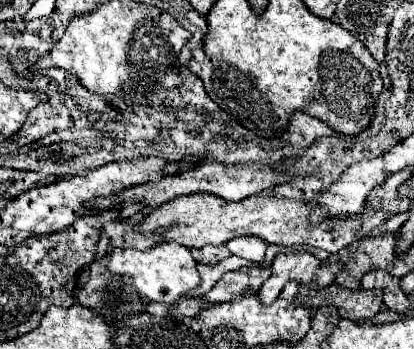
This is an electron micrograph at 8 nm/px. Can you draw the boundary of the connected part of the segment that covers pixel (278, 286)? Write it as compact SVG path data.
M298 250L298 252L290 252L290 254L278 252L274 256L272 274L262 284L258 294L264 304L272 304L278 298L278 294L282 292L286 282L298 280L300 284L314 282L318 286L330 286L342 268L344 268L342 264L326 266L312 252L306 252L306 250Z

